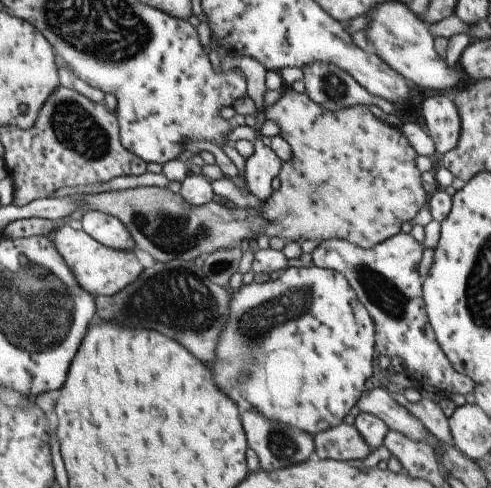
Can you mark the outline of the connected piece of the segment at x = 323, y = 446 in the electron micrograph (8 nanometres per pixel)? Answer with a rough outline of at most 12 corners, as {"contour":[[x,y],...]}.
{"contour":[[354,425],[312,435],[315,459],[363,460],[369,447]]}

